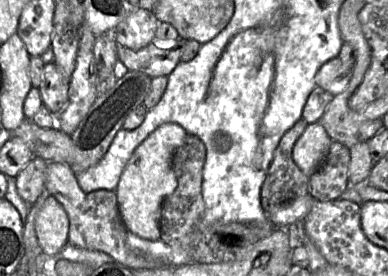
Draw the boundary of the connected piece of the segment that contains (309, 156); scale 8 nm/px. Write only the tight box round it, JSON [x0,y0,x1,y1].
[292,122,332,178]

